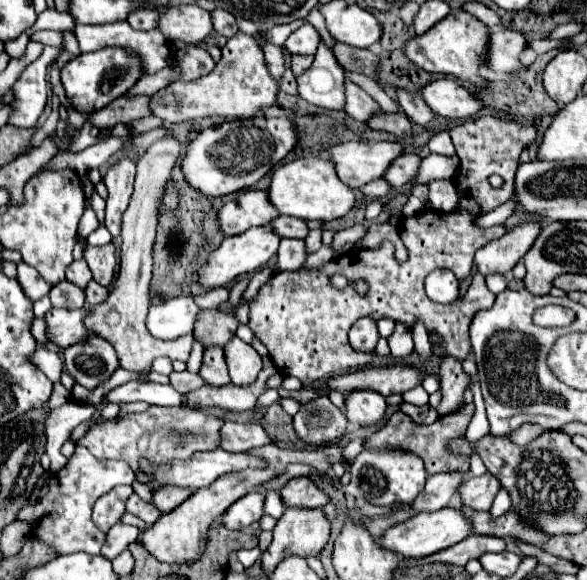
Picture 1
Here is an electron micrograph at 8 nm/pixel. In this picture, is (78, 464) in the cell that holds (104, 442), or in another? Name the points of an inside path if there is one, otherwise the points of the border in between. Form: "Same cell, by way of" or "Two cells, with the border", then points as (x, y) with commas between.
Two cells, with the border (76, 445), (87, 448), (92, 453), (92, 456), (95, 456), (98, 460), (121, 460), (126, 462), (135, 472), (136, 480)

